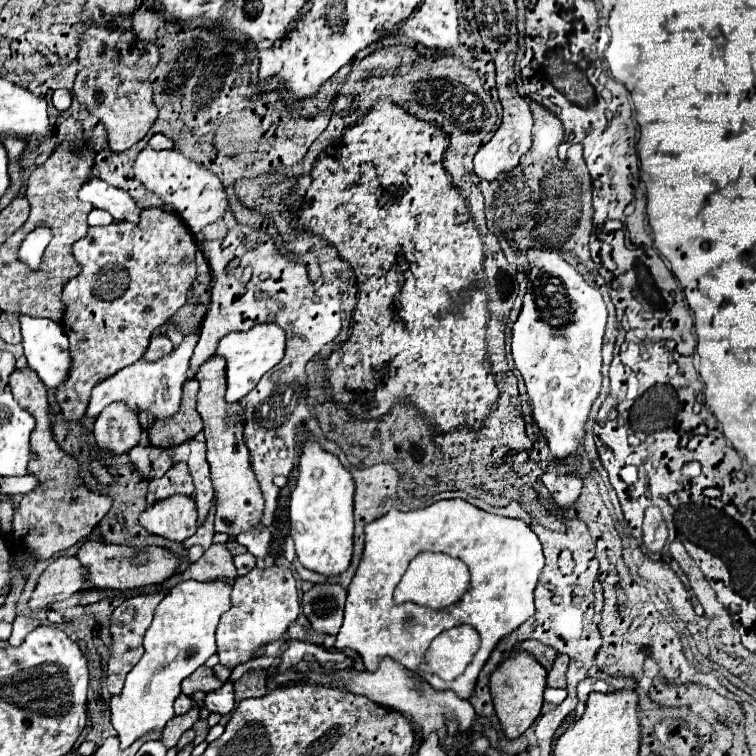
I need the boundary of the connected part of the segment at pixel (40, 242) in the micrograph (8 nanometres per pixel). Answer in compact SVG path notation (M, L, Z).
M38 224L38 228L34 228L20 244L18 248L18 260L22 260L28 268L32 270L38 270L40 264L42 264L42 256L44 256L44 250L48 246L48 242L52 240L52 234L50 234L50 228Z

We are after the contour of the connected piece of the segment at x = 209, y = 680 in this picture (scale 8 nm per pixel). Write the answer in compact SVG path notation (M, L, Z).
M200 666L196 672L192 672L186 680L182 680L182 692L186 696L192 696L196 690L202 690L202 692L214 692L222 686L220 680L216 680L212 668L208 666Z

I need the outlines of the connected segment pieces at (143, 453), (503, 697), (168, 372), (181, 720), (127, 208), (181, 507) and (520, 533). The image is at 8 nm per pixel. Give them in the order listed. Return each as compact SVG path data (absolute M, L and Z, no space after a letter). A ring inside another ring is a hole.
M142 442L142 444L134 446L128 452L128 456L130 456L130 464L134 464L134 468L136 468L136 472L140 476L144 476L144 478L152 476L152 470L150 470L150 446L146 446Z
M514 652L506 658L490 676L490 696L494 700L496 716L502 724L504 736L508 740L524 734L540 714L542 692L546 688L546 670L526 652Z
M194 330L188 336L184 336L182 344L168 356L164 356L156 362L138 360L138 362L118 370L114 376L106 378L92 390L92 398L90 398L90 406L88 406L86 414L90 418L96 418L110 402L124 402L130 410L134 410L138 414L148 412L148 416L152 420L166 420L166 418L178 414L180 400L182 400L182 384L188 380L188 360L194 352L196 342L198 342L198 332Z
M192 708L190 712L186 712L186 714L182 714L182 716L174 716L174 718L164 726L160 742L162 742L166 748L176 746L178 738L182 736L182 732L184 732L184 730L190 730L196 720L198 720L198 708Z
M92 178L86 184L82 184L78 198L82 202L94 204L94 208L110 212L116 222L122 222L122 220L138 222L140 208L136 206L136 202L124 190L114 188L98 178Z
M170 496L148 506L140 516L140 526L150 534L184 542L196 532L196 504L188 496Z
M460 498L438 500L410 512L392 508L364 528L364 538L364 554L358 572L348 586L344 624L336 636L336 650L358 652L368 670L376 670L378 662L384 656L390 656L404 668L418 672L426 648L440 632L452 626L470 624L478 630L482 644L466 672L452 682L428 678L428 684L434 690L452 690L460 698L470 698L476 678L496 644L534 614L534 588L544 568L540 540L522 520L484 512ZM420 552L442 552L464 560L472 574L468 596L462 596L454 606L440 610L412 602L396 604L392 600L394 588L408 568L408 562Z

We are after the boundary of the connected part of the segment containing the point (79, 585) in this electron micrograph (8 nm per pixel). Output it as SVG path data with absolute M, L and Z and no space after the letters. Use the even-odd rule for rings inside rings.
M60 556L40 574L28 600L30 610L40 610L70 598L84 588L84 572L74 556Z

